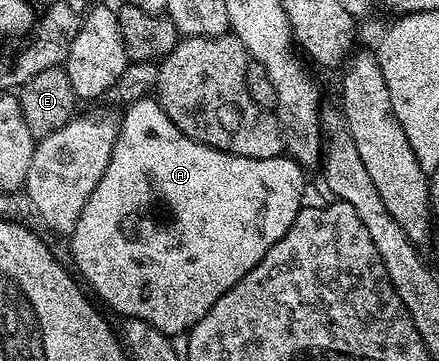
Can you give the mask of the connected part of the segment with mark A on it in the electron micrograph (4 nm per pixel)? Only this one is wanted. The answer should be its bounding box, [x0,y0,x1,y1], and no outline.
[70,97,304,336]

